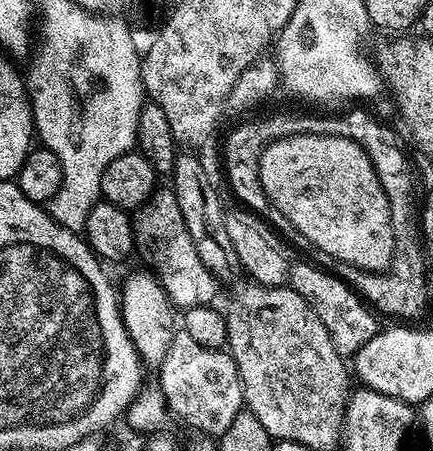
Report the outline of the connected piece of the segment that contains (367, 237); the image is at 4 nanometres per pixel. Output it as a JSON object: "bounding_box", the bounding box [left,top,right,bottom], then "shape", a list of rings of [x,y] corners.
{"bounding_box":[259,134,396,272],"shape":[[[331,134],[281,138],[266,146],[259,164],[259,176],[270,202],[291,220],[295,229],[307,236],[313,250],[327,252],[327,256],[335,256],[335,260],[343,260],[366,272],[390,269],[396,242],[391,208],[372,160],[359,144]]]}

